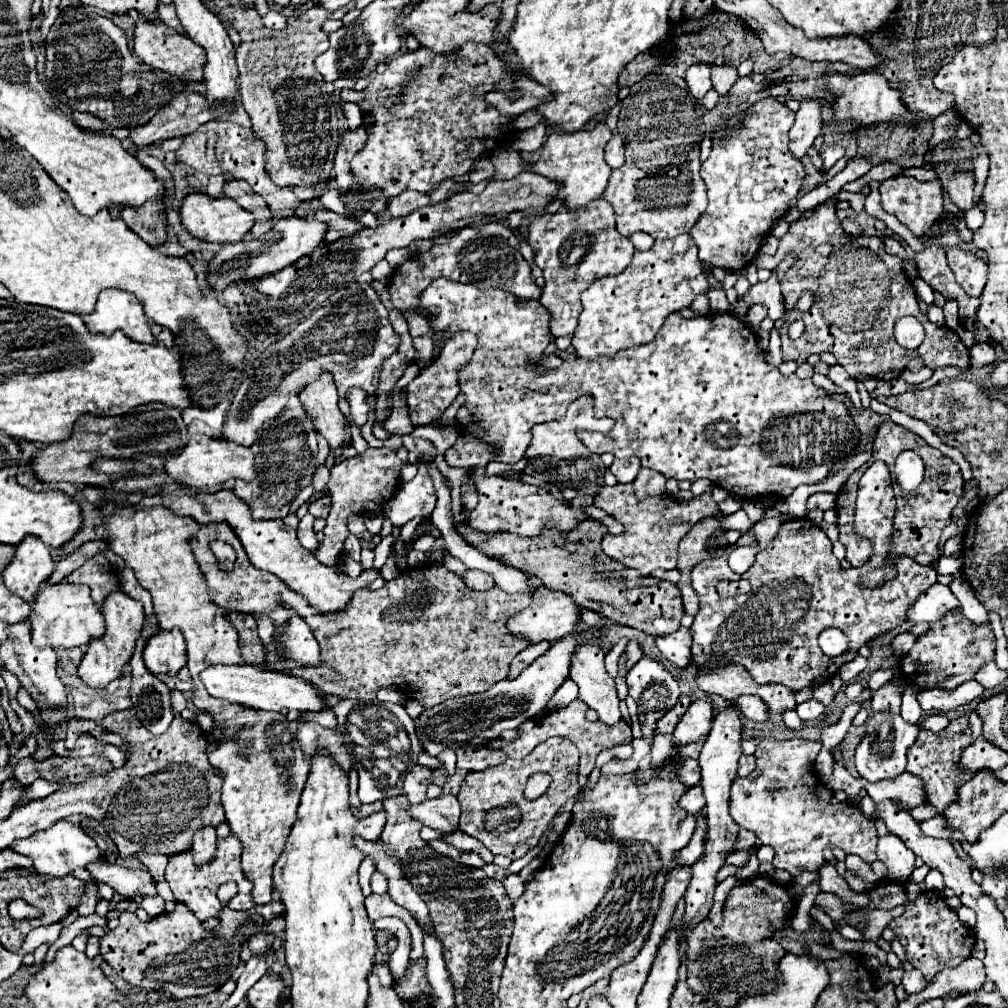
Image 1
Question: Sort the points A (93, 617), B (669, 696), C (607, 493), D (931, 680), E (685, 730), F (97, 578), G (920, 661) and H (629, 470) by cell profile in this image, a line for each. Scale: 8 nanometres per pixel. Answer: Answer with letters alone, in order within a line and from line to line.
A
B
C
D G
E
F
H

